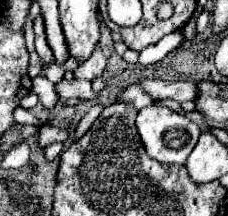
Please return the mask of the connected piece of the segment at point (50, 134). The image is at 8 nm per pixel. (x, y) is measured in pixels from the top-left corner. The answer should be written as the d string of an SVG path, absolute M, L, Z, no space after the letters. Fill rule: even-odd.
M43 125L41 127L41 135L39 135L39 143L41 147L47 147L55 141L67 141L71 137L71 131L69 127L53 127L53 125Z

